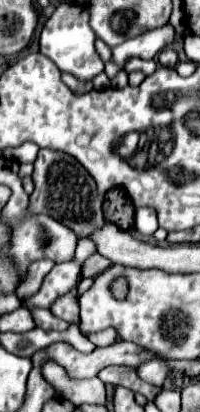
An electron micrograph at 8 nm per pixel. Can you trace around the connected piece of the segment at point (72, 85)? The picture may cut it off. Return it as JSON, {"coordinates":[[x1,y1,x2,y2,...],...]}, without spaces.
{"coordinates":[[63,75,63,83,73,91,73,93,89,93,93,89,91,83,81,83,79,79,73,79,71,75]]}

